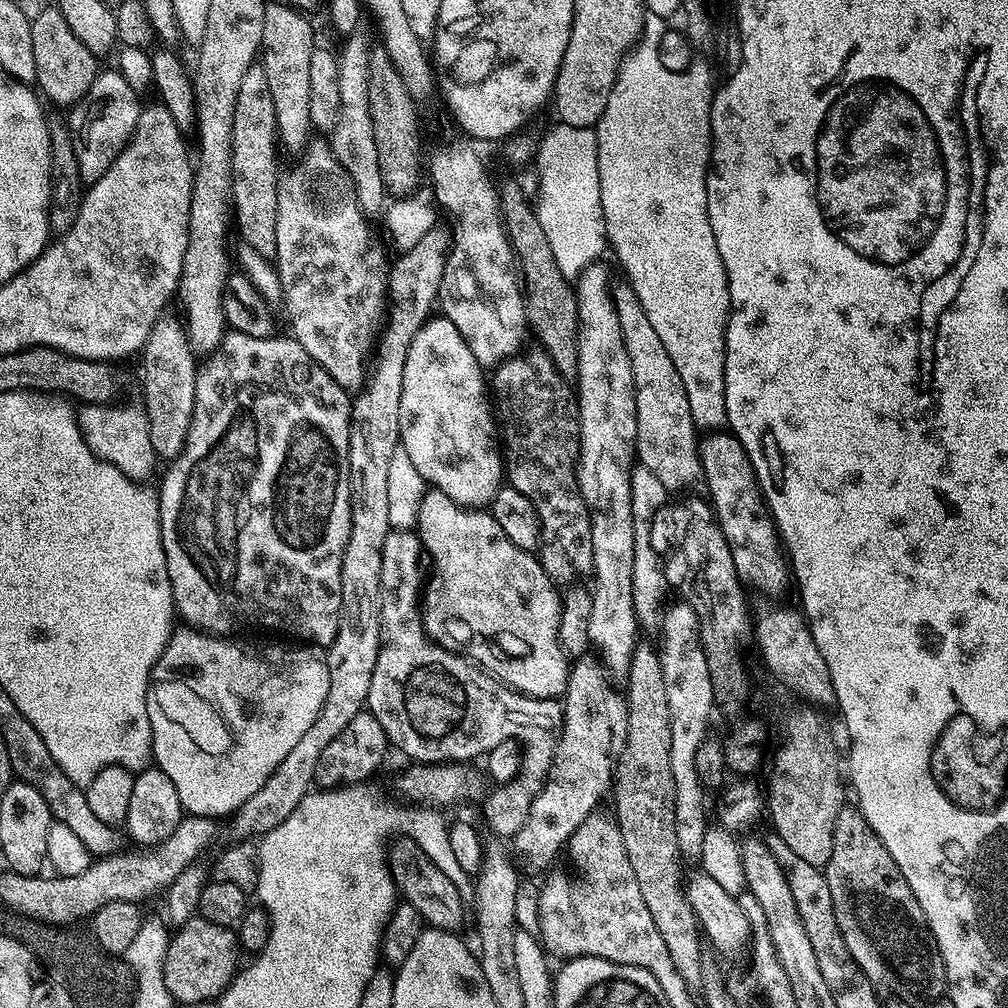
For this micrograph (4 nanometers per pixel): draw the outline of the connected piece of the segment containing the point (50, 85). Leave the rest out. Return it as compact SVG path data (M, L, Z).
M59 7L44 8L37 16L31 17L32 41L34 42L34 60L38 73L38 84L44 87L43 95L53 100L53 105L72 104L83 101L84 96L90 90L90 86L96 81L98 71L98 57L78 38L74 38L74 30L66 22L66 18L60 13Z

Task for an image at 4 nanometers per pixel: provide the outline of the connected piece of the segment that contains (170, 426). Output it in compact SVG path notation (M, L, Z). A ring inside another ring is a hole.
M161 323L142 349L144 356L144 404L150 442L161 461L172 462L184 451L194 414L194 386L198 356L188 341L187 331L176 324Z

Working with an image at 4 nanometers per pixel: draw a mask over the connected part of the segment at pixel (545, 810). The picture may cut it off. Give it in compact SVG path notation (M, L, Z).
M577 659L571 665L562 697L564 722L552 768L533 801L525 824L514 837L517 850L540 868L555 858L585 820L597 811L596 803L609 795L616 762L626 742L628 712L625 697L612 690L601 665L590 659Z

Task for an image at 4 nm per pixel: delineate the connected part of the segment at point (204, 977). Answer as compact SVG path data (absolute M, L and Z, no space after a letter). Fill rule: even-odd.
M199 914L179 925L171 933L165 958L166 987L175 1003L180 1006L200 1006L205 1000L215 1000L232 983L238 971L236 952L238 953L237 933L233 929L204 920Z

